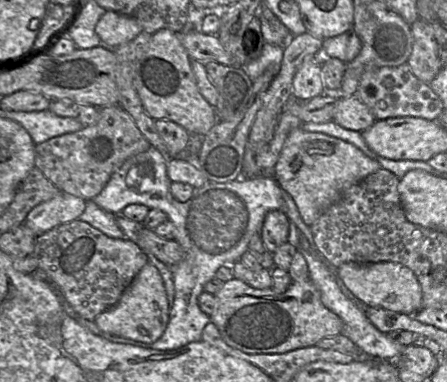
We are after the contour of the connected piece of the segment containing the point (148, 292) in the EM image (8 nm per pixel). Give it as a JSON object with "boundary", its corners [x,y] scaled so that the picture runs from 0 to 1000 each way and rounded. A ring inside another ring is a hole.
{"boundary":[[[329,686],[273,767],[266,788],[224,819],[210,846],[237,877],[311,898],[338,901],[367,872],[378,840],[378,793],[362,725],[338,686]]]}

